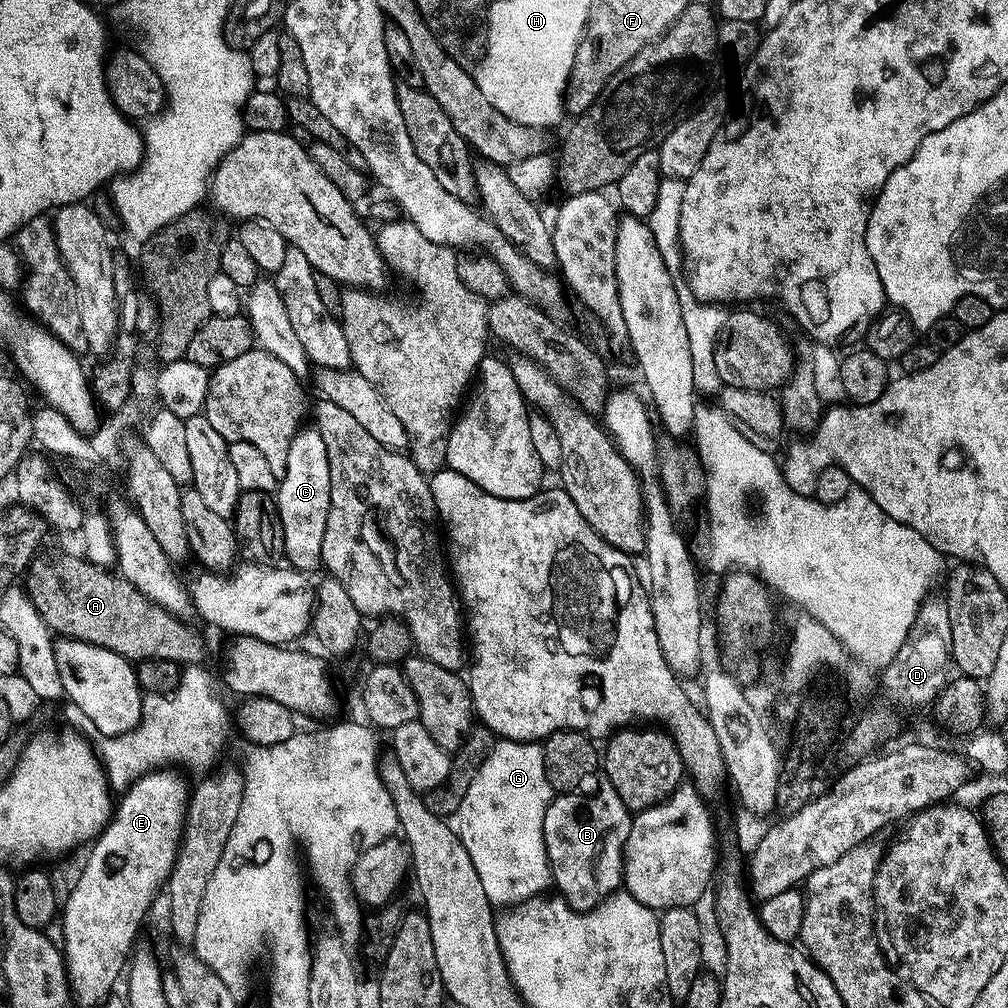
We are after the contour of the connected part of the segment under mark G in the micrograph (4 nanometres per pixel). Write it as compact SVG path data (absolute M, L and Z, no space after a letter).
M503 738L495 742L497 744L489 750L480 769L473 774L451 823L457 838L466 845L468 853L477 863L478 878L489 905L515 906L523 900L541 895L547 889L544 887L549 887L550 865L544 849L544 815L548 813L548 806L554 799L554 789L544 769L544 749L539 743Z

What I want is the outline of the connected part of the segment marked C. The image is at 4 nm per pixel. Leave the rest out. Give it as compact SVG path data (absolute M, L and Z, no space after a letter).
M319 427L296 429L288 447L286 470L279 477L274 493L278 517L278 536L284 539L284 556L291 567L305 573L321 567L322 538L328 529L328 511L332 508L332 483L326 442Z

